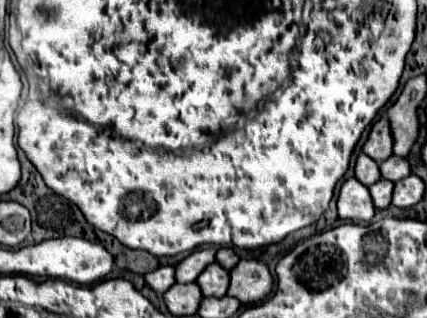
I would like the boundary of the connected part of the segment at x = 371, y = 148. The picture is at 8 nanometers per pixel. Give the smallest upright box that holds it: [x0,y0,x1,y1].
[362,117,392,163]

